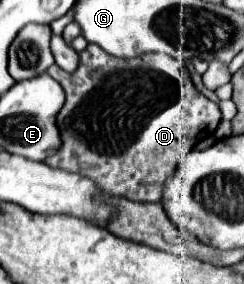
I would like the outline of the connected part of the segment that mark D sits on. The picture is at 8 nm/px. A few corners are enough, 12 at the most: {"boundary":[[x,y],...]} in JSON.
{"boundary":[[89,44],[63,86],[61,148],[45,164],[159,202],[221,122],[171,56]]}

